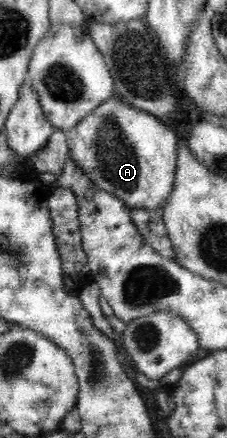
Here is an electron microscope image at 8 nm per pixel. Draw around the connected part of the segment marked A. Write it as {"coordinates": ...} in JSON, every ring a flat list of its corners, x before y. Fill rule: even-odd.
{"coordinates":[[115,94,84,116,66,139,69,156,98,188,116,195,129,208,161,212,166,206,174,188,178,138,159,117,124,103]]}

